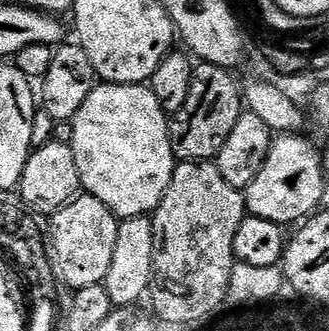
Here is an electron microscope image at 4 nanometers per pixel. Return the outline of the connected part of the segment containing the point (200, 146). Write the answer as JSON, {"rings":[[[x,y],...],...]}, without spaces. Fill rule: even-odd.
{"rings":[[[198,61],[193,67],[191,76],[191,88],[187,92],[187,101],[179,112],[175,112],[169,118],[169,139],[173,156],[177,162],[208,162],[216,159],[219,148],[223,148],[223,143],[227,141],[227,136],[235,128],[235,120],[243,113],[243,90],[233,79],[234,75],[225,70],[222,66],[216,66],[210,62]]]}

